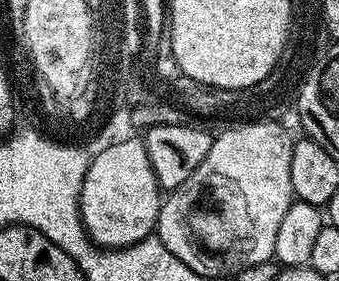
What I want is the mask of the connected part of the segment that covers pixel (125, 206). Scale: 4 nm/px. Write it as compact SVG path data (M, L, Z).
M126 136L104 145L103 151L90 159L82 185L82 222L86 225L86 233L104 248L134 246L140 240L151 237L158 224L162 200L146 143L141 137Z

